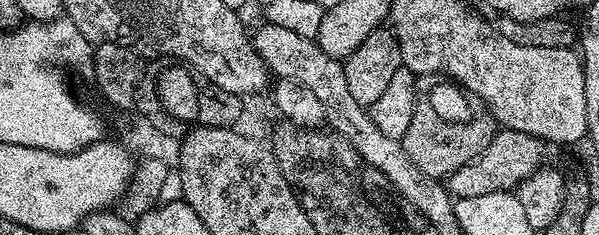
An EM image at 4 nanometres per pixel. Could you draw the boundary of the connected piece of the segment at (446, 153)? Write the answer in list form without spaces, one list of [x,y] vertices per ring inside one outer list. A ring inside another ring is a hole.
[[[436,72],[422,74],[416,77],[414,119],[402,143],[410,162],[414,162],[422,174],[447,178],[478,155],[492,140],[497,128],[484,103],[465,92],[456,81]]]

